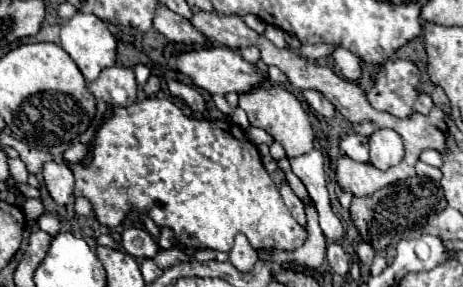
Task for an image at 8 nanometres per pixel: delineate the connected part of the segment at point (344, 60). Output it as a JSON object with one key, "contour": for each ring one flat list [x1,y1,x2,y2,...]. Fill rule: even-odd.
{"contour":[[346,48,332,50,332,60,334,60,334,66,338,68,338,72,342,74,342,78,346,78,348,82,356,82,362,78,360,58,356,54,352,54,350,50,346,50]]}

